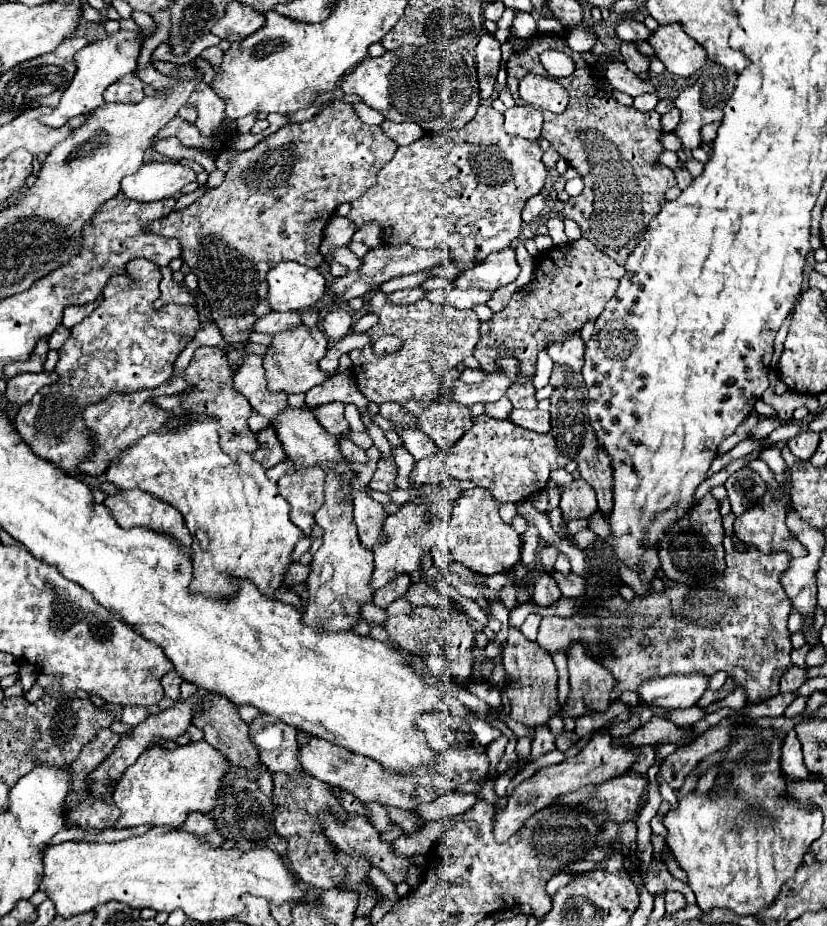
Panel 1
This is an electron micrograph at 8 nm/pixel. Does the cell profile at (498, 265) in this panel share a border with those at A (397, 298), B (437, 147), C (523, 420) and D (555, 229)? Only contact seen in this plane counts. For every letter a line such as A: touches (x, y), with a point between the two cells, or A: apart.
A: apart
B: touches (486, 258)
C: apart
D: apart

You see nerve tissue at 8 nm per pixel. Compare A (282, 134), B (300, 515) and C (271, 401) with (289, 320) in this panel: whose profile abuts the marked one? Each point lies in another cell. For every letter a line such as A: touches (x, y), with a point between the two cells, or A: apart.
A: touches (259, 317)
B: apart
C: apart

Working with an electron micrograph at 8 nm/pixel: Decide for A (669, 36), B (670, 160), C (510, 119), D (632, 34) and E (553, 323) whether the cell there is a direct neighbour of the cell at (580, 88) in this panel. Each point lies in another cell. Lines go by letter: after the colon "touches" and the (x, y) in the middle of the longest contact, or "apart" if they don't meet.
A: apart
B: touches (663, 165)
C: touches (542, 123)
D: apart
E: touches (603, 250)

